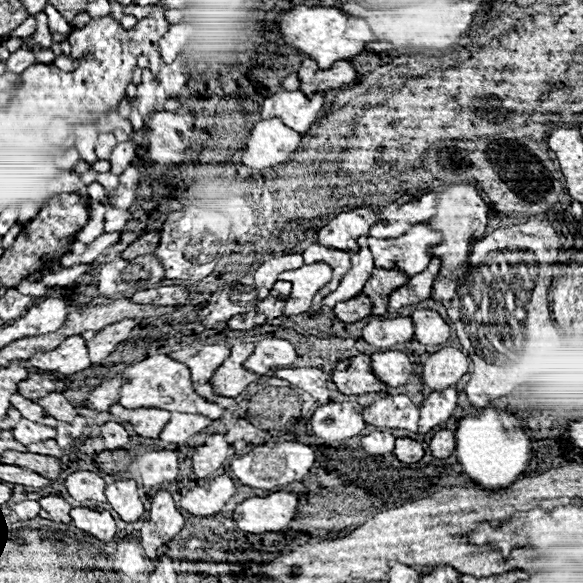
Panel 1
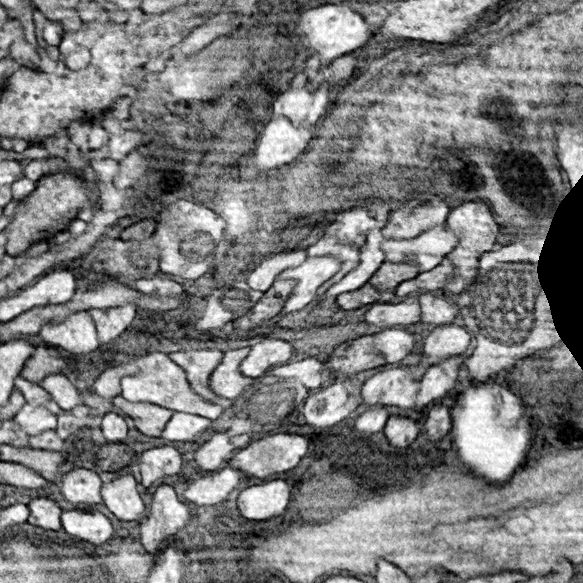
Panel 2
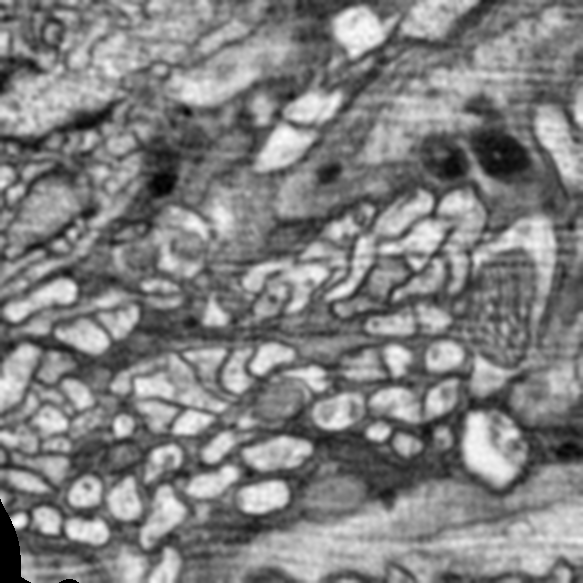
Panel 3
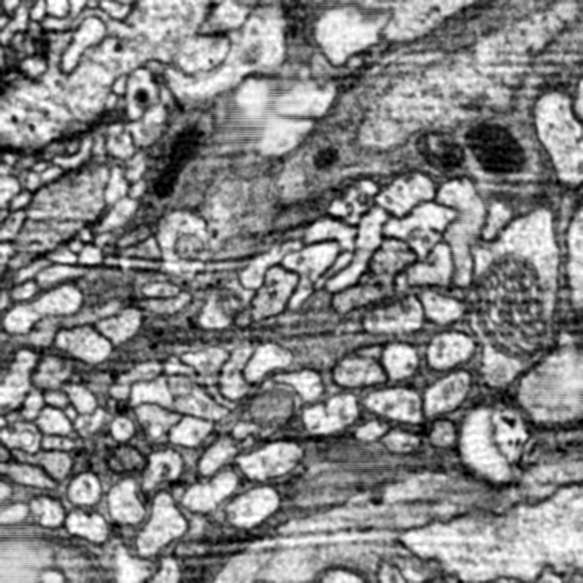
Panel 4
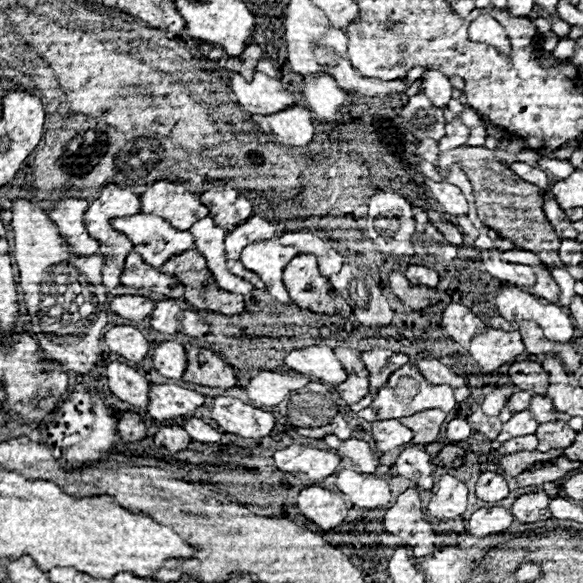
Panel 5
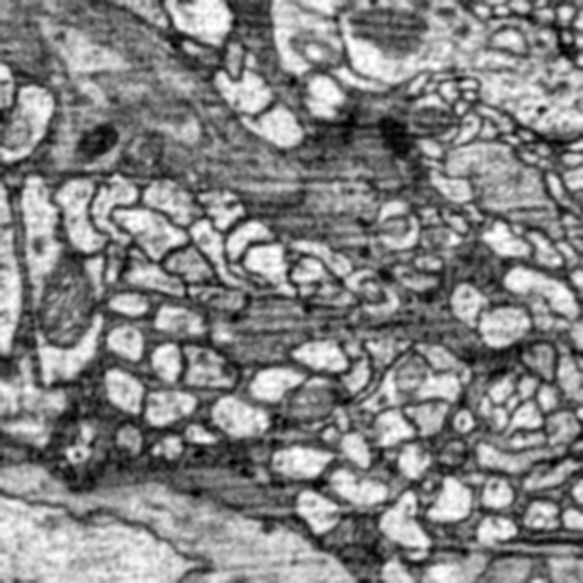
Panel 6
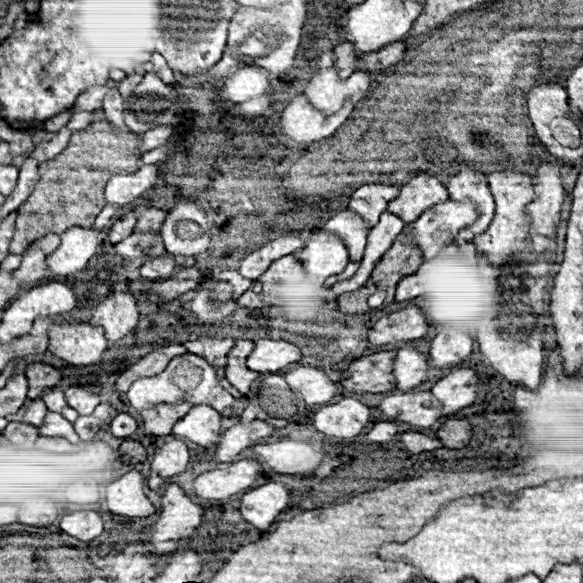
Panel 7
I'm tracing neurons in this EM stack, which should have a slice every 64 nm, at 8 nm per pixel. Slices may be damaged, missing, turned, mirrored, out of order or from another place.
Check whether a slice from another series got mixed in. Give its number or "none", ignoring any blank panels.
none

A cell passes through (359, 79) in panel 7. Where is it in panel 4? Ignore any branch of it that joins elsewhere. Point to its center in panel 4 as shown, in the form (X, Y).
(305, 100)

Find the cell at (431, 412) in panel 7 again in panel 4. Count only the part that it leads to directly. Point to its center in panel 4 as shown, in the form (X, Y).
(403, 405)

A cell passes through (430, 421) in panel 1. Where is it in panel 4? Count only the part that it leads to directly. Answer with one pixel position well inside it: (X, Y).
(446, 395)

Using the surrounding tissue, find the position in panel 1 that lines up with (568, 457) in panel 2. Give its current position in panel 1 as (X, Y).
(569, 468)

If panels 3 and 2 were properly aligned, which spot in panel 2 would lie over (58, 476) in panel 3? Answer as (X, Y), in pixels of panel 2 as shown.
(53, 470)

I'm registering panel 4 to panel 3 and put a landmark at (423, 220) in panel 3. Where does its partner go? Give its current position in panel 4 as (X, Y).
(424, 206)

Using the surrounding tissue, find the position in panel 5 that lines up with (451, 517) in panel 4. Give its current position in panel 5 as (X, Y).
(126, 514)

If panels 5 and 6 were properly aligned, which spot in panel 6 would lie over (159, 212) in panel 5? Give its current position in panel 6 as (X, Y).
(160, 210)

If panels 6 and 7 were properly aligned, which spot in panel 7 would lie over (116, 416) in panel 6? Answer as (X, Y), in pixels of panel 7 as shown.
(464, 415)

